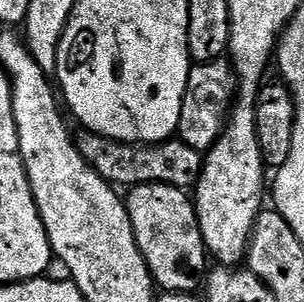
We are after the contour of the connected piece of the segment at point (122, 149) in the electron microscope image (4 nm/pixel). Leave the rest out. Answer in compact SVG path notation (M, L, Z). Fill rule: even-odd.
M85 129L79 132L75 134L75 143L81 156L112 185L131 187L148 183L164 183L187 190L193 188L201 177L203 154L192 149L182 140L169 139L163 144L154 146L133 145L119 143L118 140L104 138Z

